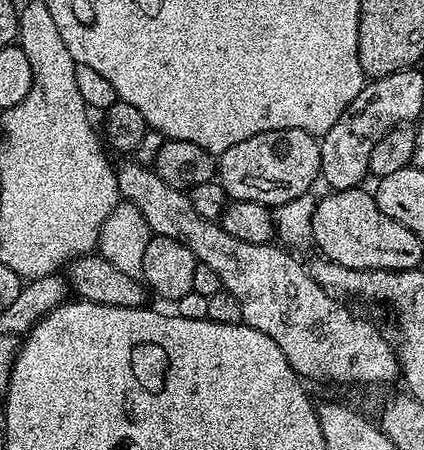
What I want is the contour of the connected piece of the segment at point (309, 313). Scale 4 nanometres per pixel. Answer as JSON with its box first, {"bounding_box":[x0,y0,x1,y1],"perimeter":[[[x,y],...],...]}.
{"bounding_box":[116,163,401,387],"perimeter":[[[140,163],[119,164],[116,180],[121,200],[136,206],[153,235],[170,237],[178,245],[186,245],[197,263],[210,265],[218,273],[224,290],[238,301],[243,322],[266,333],[282,349],[297,375],[333,379],[336,383],[361,383],[364,387],[392,383],[395,379],[397,382],[401,369],[393,344],[380,336],[378,328],[359,319],[350,308],[343,307],[348,305],[318,285],[315,274],[292,256],[295,254],[280,245],[254,245],[230,237],[217,220],[198,217],[185,192],[166,185],[155,170]]]}

